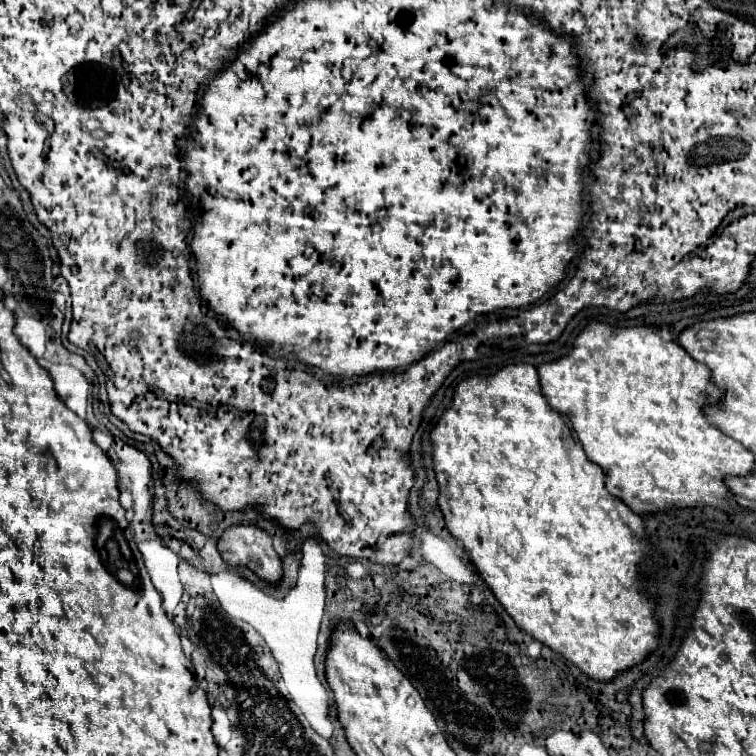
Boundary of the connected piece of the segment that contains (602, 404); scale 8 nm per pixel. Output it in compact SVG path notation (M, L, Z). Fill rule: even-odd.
M591 321L565 357L539 365L537 373L547 403L573 425L587 457L603 467L607 491L623 499L631 511L655 513L687 505L733 509L737 505L727 499L723 477L747 475L755 465L753 453L705 419L701 405L717 401L721 391L711 385L709 367L689 357L679 343L665 341L651 327L615 327Z

